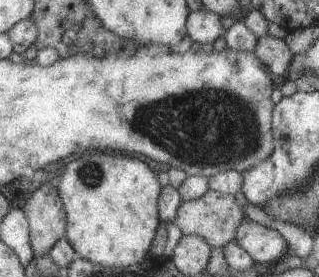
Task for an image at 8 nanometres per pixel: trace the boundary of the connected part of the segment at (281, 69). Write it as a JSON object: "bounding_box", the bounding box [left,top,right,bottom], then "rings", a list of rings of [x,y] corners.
{"bounding_box":[255,34,293,77],"rings":[[[268,34],[257,37],[255,56],[272,75],[290,77],[289,63],[293,54],[282,38]]]}

